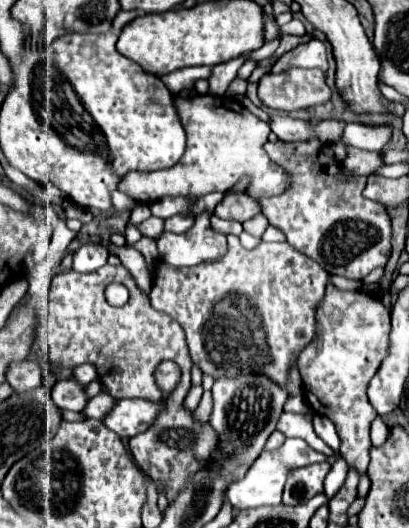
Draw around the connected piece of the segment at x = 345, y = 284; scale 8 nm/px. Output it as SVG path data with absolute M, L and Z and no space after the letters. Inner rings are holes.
M332 275L330 277L330 283L336 287L336 289L342 289L342 291L354 291L354 289L360 289L362 287L362 283L358 281L350 281L350 279L344 279L344 277L340 277L340 275Z

